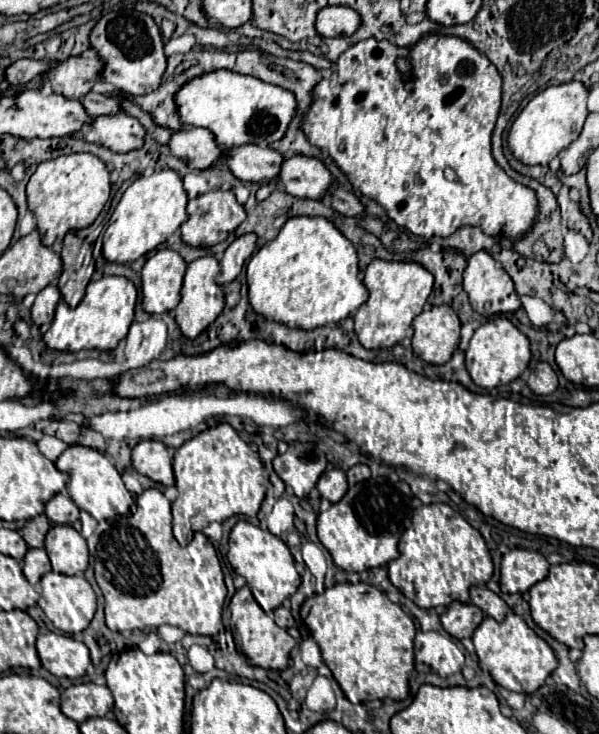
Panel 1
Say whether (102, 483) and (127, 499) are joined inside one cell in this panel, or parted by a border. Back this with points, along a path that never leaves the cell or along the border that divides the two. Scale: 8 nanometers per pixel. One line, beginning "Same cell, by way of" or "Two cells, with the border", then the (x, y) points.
Same cell, by way of (112, 492)

